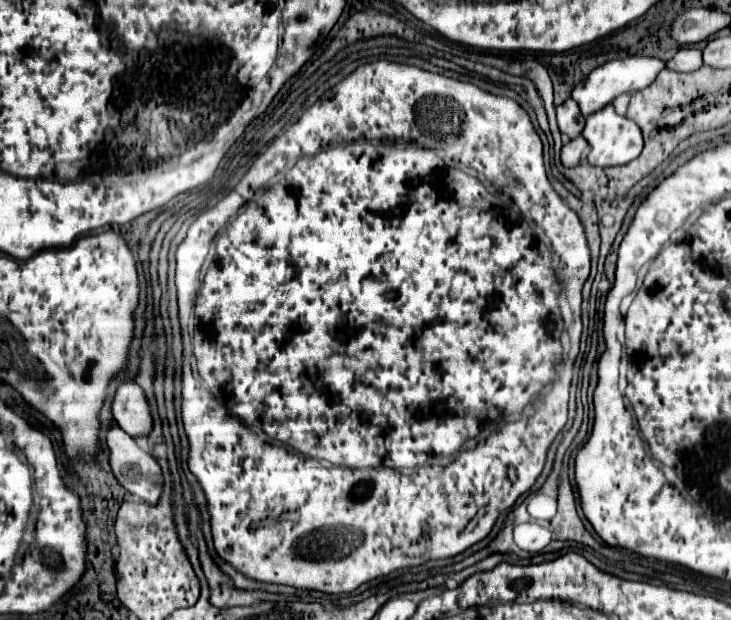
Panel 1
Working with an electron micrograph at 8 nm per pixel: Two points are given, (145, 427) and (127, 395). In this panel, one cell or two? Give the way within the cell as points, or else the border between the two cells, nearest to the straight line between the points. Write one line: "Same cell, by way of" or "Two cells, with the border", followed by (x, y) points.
Same cell, by way of (139, 410)

